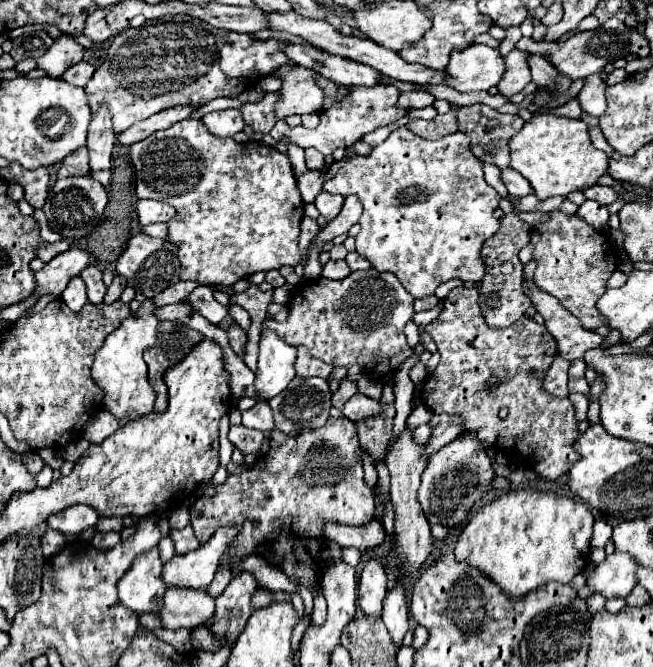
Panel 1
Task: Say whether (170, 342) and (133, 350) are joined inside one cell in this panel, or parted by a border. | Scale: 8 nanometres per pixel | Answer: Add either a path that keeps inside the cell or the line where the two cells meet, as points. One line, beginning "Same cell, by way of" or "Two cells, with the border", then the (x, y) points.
Two cells, with the border (153, 387), (149, 383), (148, 365), (144, 360), (144, 352), (145, 349), (153, 348), (157, 344), (159, 340), (157, 331), (161, 321)

